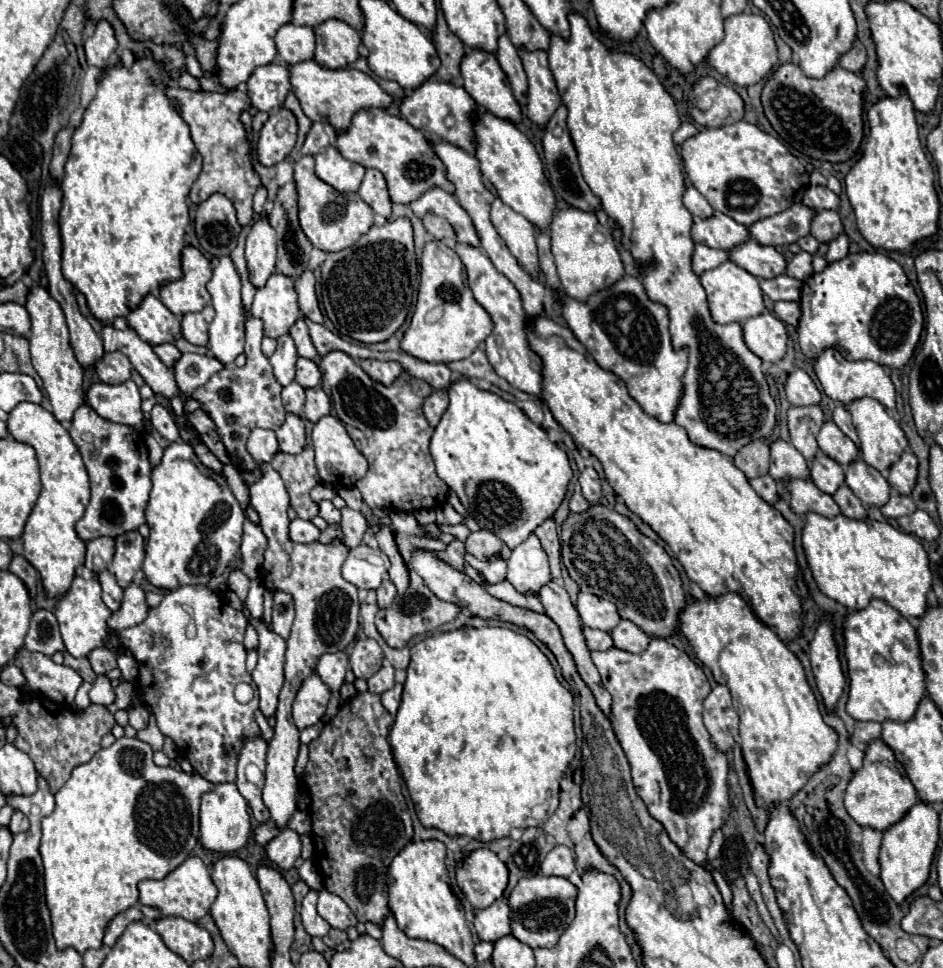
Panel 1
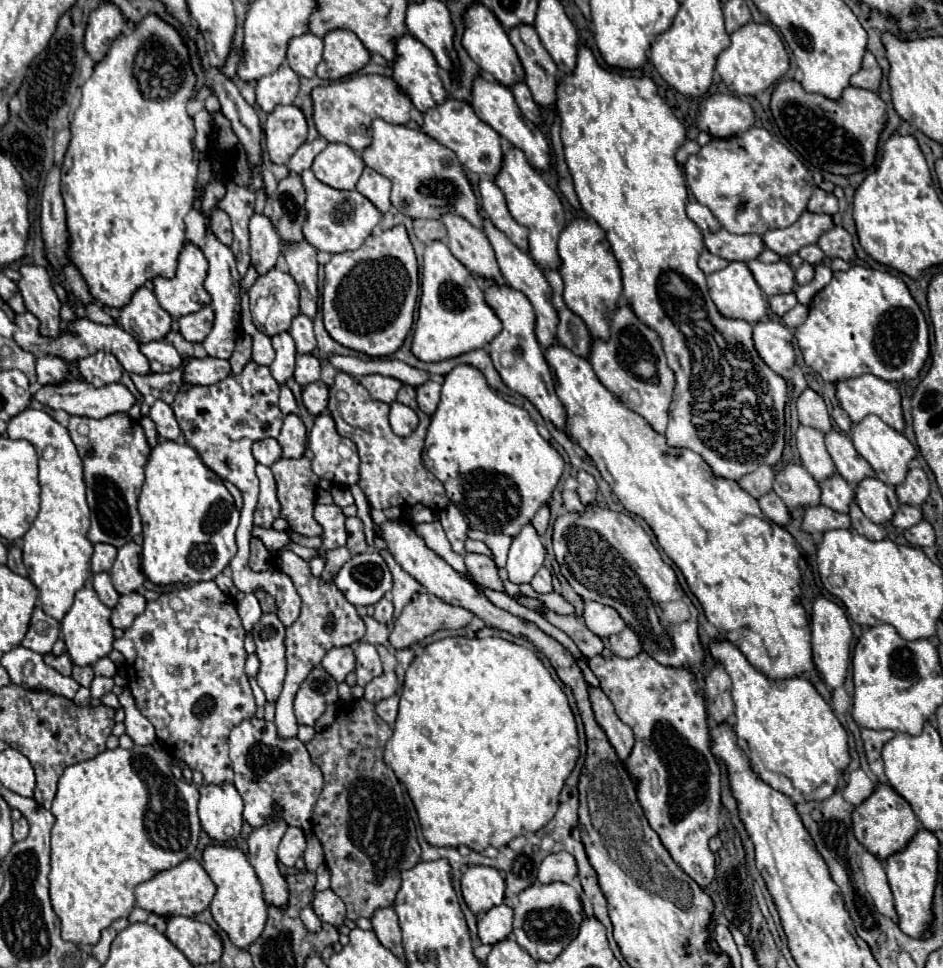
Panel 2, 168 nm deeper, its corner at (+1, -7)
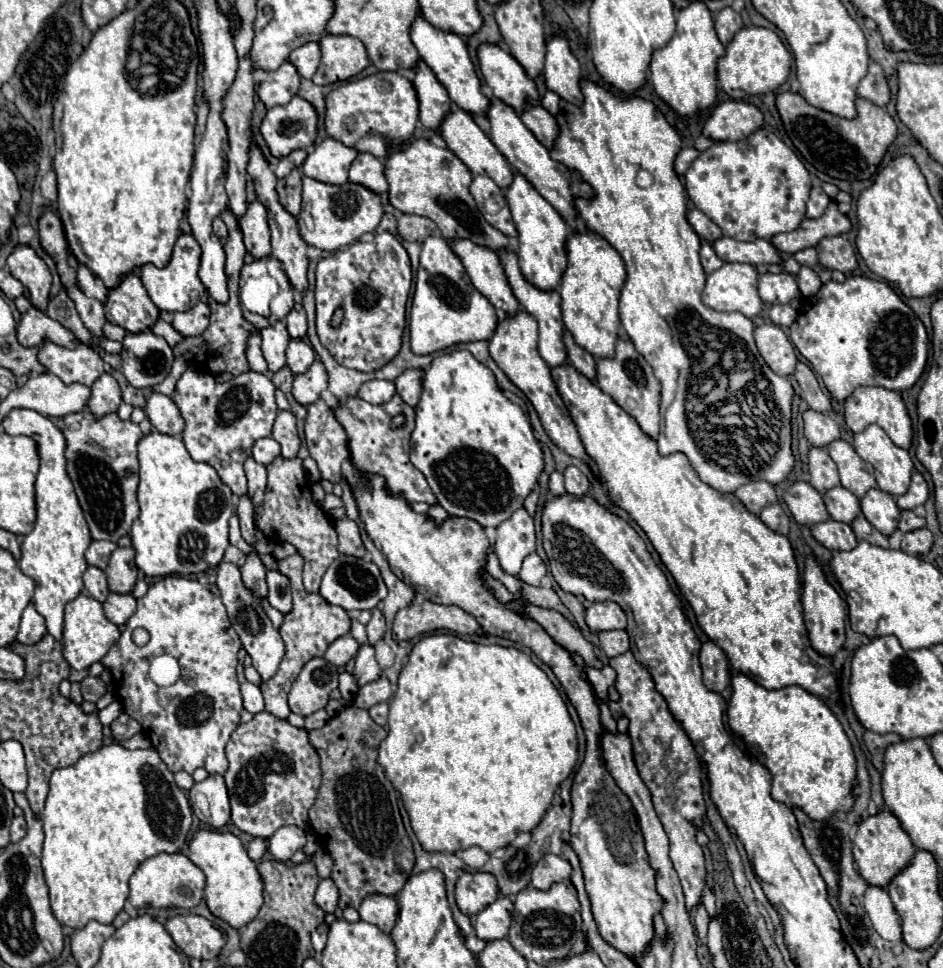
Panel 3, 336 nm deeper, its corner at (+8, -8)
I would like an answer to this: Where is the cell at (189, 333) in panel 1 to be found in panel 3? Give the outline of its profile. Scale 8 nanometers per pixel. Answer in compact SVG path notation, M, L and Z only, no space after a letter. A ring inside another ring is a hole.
M198 302L188 312L174 312L172 326L182 336L200 336L208 328L208 318L210 318L208 304L206 302Z

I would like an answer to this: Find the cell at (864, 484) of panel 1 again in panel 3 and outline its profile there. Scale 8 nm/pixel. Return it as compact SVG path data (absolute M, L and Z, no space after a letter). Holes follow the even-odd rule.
M872 488L866 492L866 496L860 500L862 512L866 520L884 536L890 536L898 528L900 520L900 508L896 506L894 498L880 488Z

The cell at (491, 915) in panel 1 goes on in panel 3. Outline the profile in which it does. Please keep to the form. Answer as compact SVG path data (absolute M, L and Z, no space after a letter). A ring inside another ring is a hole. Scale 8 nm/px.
M498 896L496 902L492 902L474 918L476 936L486 942L506 938L512 922L512 910L514 910L512 900L506 896Z

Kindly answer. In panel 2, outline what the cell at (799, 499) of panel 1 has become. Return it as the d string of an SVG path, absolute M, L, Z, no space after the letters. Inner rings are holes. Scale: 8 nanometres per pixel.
M815 505L815 507L805 507L803 509L803 525L801 529L807 533L823 533L829 529L849 529L851 521L849 515L831 511L829 507Z

